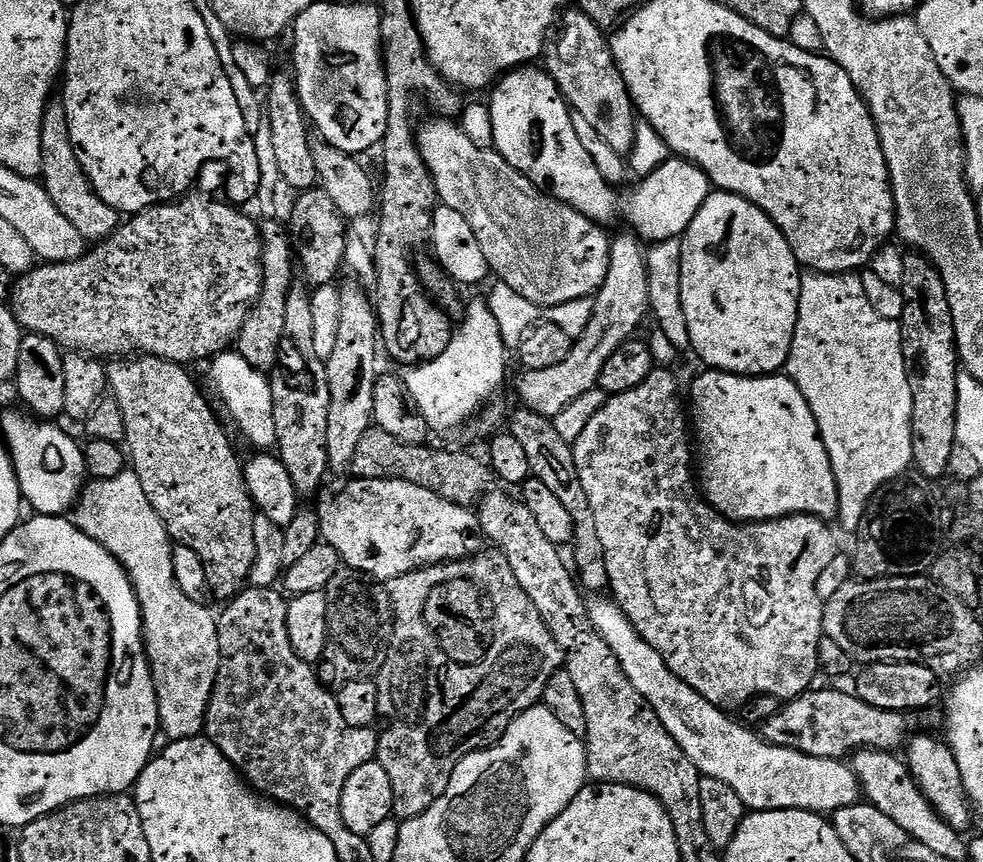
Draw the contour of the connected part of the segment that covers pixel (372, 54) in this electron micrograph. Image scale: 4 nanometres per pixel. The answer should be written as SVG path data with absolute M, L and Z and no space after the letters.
M318 2L304 11L294 25L294 75L304 115L323 140L343 152L368 152L386 134L388 87L380 42L380 14L375 3Z

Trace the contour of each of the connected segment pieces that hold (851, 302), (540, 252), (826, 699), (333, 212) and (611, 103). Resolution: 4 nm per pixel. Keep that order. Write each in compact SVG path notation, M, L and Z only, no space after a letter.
M805 271L800 277L800 305L798 306L798 322L792 335L792 345L786 365L786 375L802 390L814 418L818 422L818 430L822 442L826 446L826 454L830 454L830 466L834 466L834 478L838 482L838 521L849 534L855 533L864 521L864 512L872 500L872 495L884 484L901 479L907 468L913 467L912 462L912 395L908 371L902 350L902 334L897 321L882 318L882 314L874 311L870 301L866 299L866 289L862 286L859 275L851 272L809 272Z
M431 119L419 125L416 145L432 175L439 203L458 210L470 222L491 275L542 310L595 297L612 265L607 231L534 187L499 152L474 146L459 123Z
M818 688L803 692L780 707L778 714L762 726L763 739L774 746L798 750L814 758L844 760L862 748L873 748L879 752L899 749L899 744L903 745L909 739L911 728L916 724L915 715L883 712L878 710L878 706L862 702L851 691Z
M319 186L308 188L295 197L296 205L292 208L290 235L294 241L294 252L298 257L298 268L304 271L303 279L309 285L332 284L340 268L345 267L348 227L344 215L334 206L330 194Z
M568 10L563 13L559 32L556 45L553 48L551 45L546 56L548 75L559 86L569 108L589 120L594 131L619 156L627 157L634 146L638 113L633 105L632 95L628 93L628 87L613 60L612 45L605 29L599 28L585 12Z

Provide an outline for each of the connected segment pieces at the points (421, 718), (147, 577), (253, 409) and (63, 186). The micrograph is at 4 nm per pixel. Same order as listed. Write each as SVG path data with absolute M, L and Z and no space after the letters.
M488 551L477 553L473 557L465 557L463 560L453 560L443 566L419 568L410 574L402 574L398 578L387 581L386 584L394 613L394 631L390 636L386 662L380 668L379 676L375 677L380 716L388 723L388 729L384 733L381 731L378 736L376 760L382 766L382 770L390 774L390 790L394 790L392 814L401 822L413 820L415 816L420 816L430 806L434 806L434 802L442 798L458 762L462 762L462 758L466 758L471 752L491 748L493 744L500 741L516 716L528 708L537 707L543 701L546 682L550 682L550 678L554 678L554 674L564 668L564 652L553 638L546 622L542 620L538 608L522 590L509 563L500 552Z
M126 470L118 474L118 478L85 483L70 519L78 526L78 530L82 530L82 534L94 538L94 542L102 545L126 569L132 580L144 623L144 652L152 667L152 681L158 698L160 732L168 735L169 741L201 735L204 732L208 703L216 685L216 671L220 665L220 639L216 629L218 620L215 615L211 616L207 612L204 604L194 602L186 598L186 594L182 594L172 558L174 541L168 535L162 518L158 518L154 506L150 506L150 498L146 498L142 482L138 482L135 472Z
M239 351L221 352L211 361L212 384L224 403L230 419L236 423L236 428L253 444L256 450L272 450L276 447L276 431L272 417L272 382L265 373L250 366Z
M53 98L48 101L42 118L42 170L39 179L46 194L58 206L58 211L78 229L78 234L86 242L103 242L107 236L116 233L122 223L121 213L114 206L102 202L86 178L78 162L74 142L70 138L70 126L66 118L66 106L63 99Z

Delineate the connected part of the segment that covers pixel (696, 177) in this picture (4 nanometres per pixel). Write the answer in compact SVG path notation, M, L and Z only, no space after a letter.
M669 158L639 183L640 188L634 189L624 204L624 216L632 223L631 231L652 244L680 240L690 222L694 222L694 214L702 210L702 202L706 202L714 190L708 176L697 164L679 158Z

